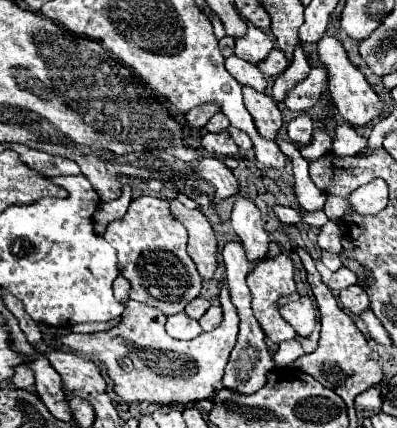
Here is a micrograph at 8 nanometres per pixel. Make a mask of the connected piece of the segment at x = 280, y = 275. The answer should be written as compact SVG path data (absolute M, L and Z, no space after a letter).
M278 254L278 256L274 256L274 258L268 258L268 260L260 262L260 264L248 274L248 288L250 288L250 292L252 292L252 310L254 310L254 316L258 318L262 330L266 332L266 338L268 338L272 344L280 344L280 342L284 342L284 340L296 338L294 328L280 316L280 310L278 310L278 300L296 292L296 284L294 284L294 280L292 280L292 276L294 276L292 260L290 260L286 254Z

